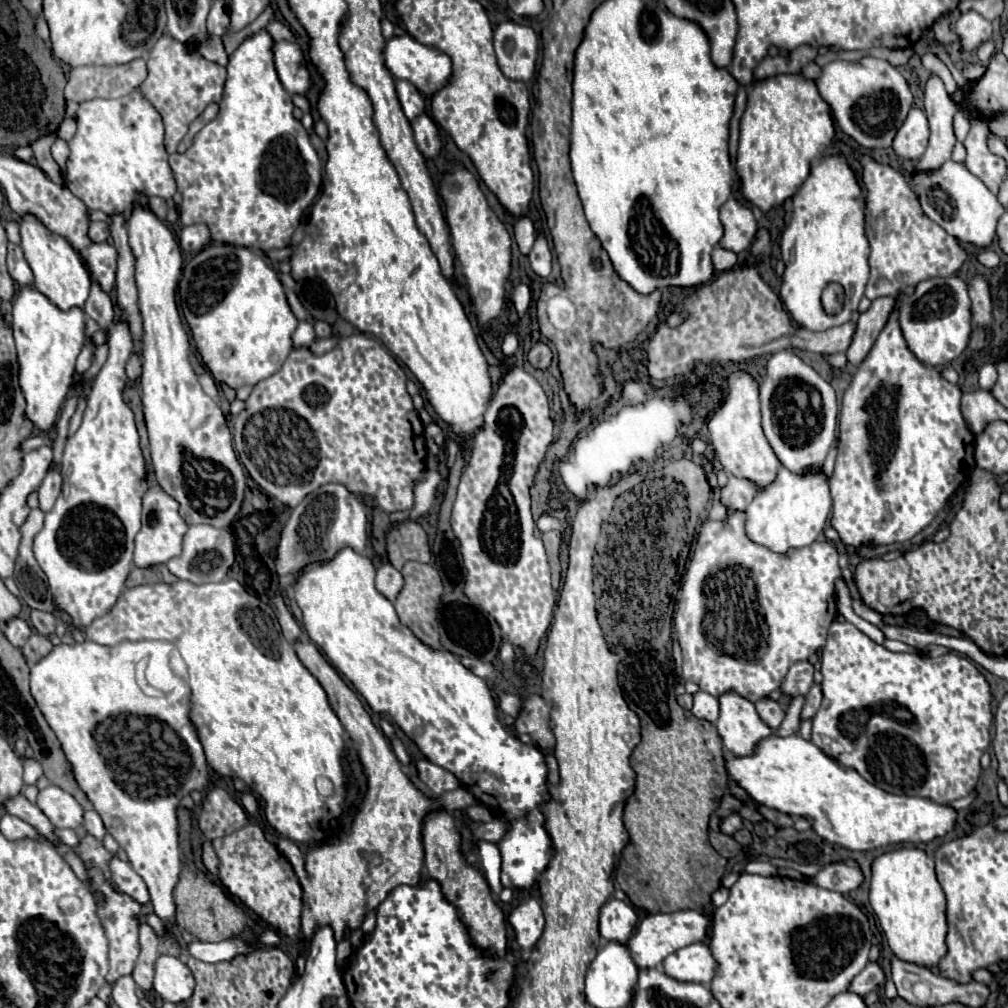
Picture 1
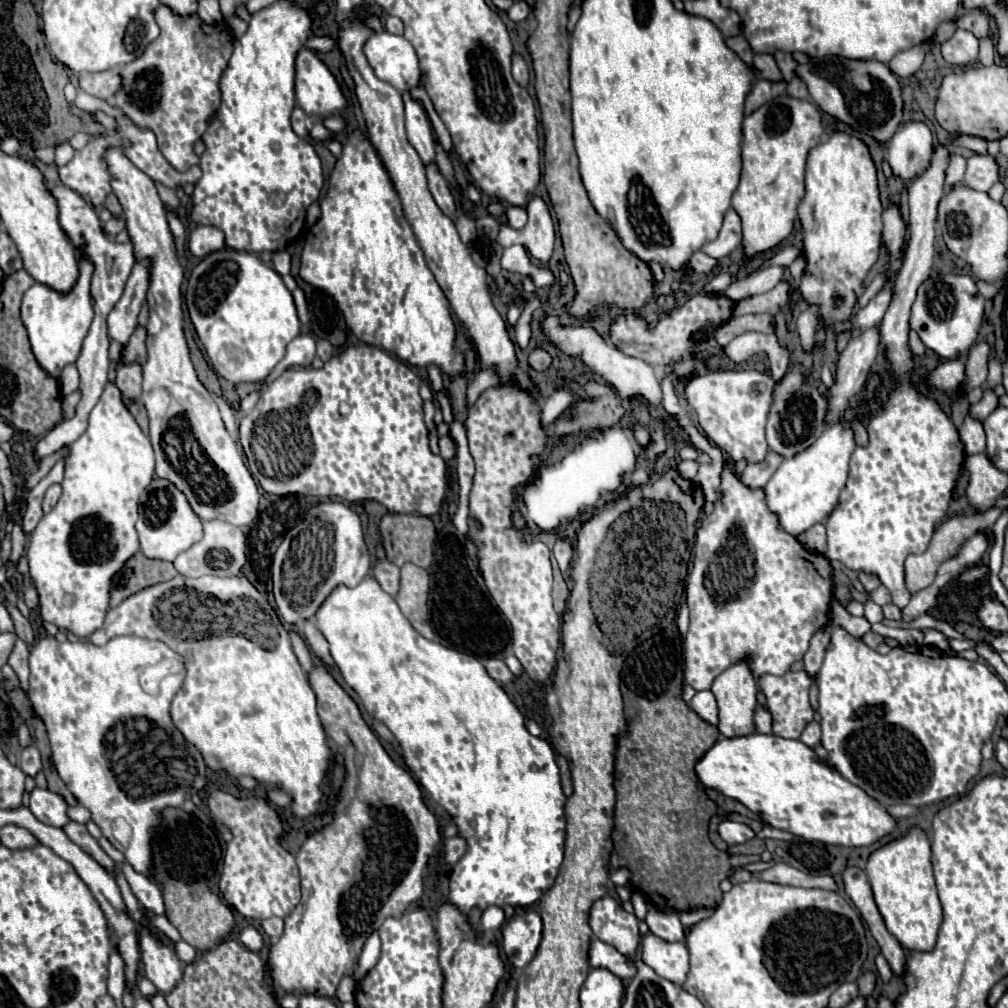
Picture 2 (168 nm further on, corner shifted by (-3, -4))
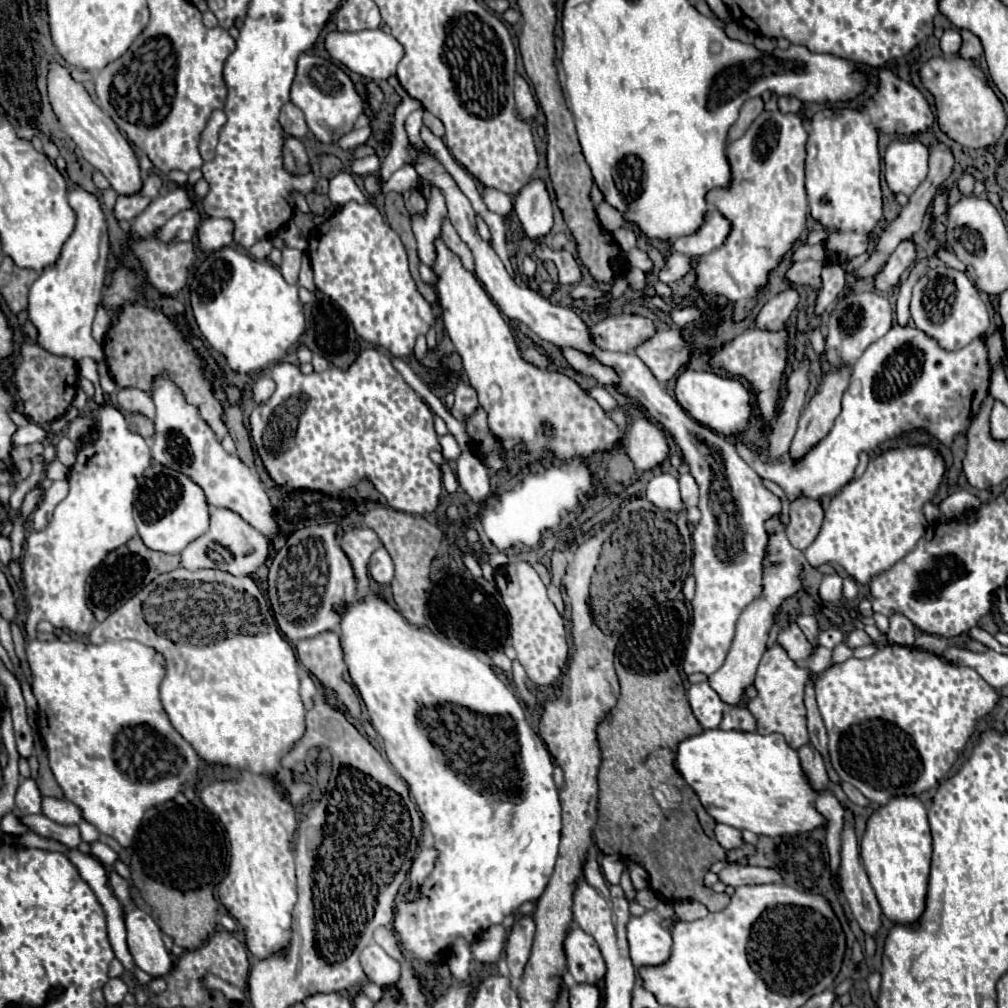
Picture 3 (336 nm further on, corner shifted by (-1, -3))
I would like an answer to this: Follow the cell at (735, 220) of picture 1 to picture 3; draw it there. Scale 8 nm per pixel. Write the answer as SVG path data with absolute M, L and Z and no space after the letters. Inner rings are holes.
M708 207L708 213L704 215L704 223L698 227L696 233L692 235L684 235L672 241L672 249L682 253L682 255L706 255L710 251L714 251L716 247L720 247L724 243L724 239L730 233L730 221L726 217L720 215L720 211L716 207Z

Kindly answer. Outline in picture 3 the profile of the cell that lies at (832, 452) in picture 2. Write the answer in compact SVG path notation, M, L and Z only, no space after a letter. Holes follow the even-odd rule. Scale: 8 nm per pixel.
M894 325L890 331L872 343L850 373L848 389L842 397L842 411L836 417L832 431L806 453L804 459L794 463L770 463L762 461L748 445L742 441L734 443L736 453L760 475L778 483L788 499L796 499L800 495L822 499L824 495L836 495L842 485L846 485L854 477L854 469L858 465L858 455L874 453L884 441L896 439L908 431L922 429L938 443L950 447L956 435L966 435L970 423L978 415L978 373L980 373L980 405L988 395L990 387L990 361L988 361L988 347L986 335L974 339L964 349L946 351L942 349L936 339L928 337L918 327L902 327ZM896 351L914 351L920 357L920 373L908 385L888 383L882 385L882 369L890 355Z

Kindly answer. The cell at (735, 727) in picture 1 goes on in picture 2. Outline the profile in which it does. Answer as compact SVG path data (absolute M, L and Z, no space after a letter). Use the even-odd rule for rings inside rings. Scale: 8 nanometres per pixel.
M736 664L724 670L712 684L720 710L718 730L726 738L740 738L756 732L754 708L756 708L756 680L746 664Z

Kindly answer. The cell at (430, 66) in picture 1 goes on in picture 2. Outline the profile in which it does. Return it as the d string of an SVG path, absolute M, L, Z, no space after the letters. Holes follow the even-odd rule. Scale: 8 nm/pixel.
M376 32L364 44L364 54L376 76L400 92L416 88L422 80L416 50L404 36Z

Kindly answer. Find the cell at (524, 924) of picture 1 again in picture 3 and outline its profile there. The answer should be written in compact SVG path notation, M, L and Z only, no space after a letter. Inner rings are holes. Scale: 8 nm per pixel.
M520 917L506 941L506 961L512 977L520 979L524 973L524 965L530 957L530 947L532 947L532 937L534 937L534 921L532 917Z

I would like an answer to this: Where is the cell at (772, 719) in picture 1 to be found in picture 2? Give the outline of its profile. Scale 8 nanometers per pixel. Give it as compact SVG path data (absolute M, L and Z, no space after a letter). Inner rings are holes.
M764 706L756 708L754 722L756 722L756 730L760 734L772 734L772 714Z

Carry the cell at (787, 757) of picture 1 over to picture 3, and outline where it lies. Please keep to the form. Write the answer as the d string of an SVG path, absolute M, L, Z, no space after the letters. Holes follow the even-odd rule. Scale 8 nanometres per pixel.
M702 731L678 745L674 765L716 823L770 837L812 831L824 823L814 809L818 793L806 783L798 753L778 733Z

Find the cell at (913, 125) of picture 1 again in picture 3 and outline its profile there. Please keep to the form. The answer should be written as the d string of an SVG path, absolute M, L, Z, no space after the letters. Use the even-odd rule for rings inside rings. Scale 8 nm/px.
M916 139L892 141L884 157L884 177L890 191L910 197L928 173L928 149Z

